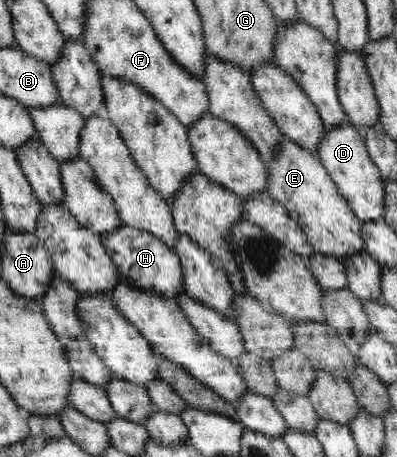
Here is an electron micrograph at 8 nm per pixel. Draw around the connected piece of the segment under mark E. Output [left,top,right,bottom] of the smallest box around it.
[267,136,366,263]

